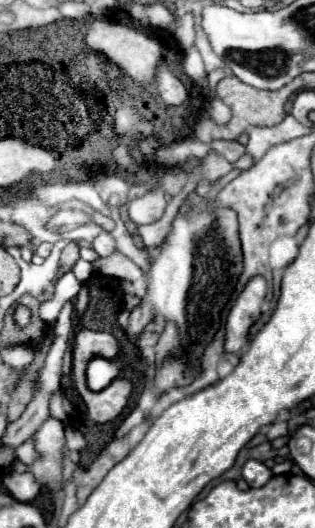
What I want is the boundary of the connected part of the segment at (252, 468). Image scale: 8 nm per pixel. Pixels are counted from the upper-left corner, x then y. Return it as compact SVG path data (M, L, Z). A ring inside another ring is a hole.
M248 460L242 468L242 478L252 486L252 488L260 488L264 486L270 478L272 478L272 470L260 462L260 460Z

